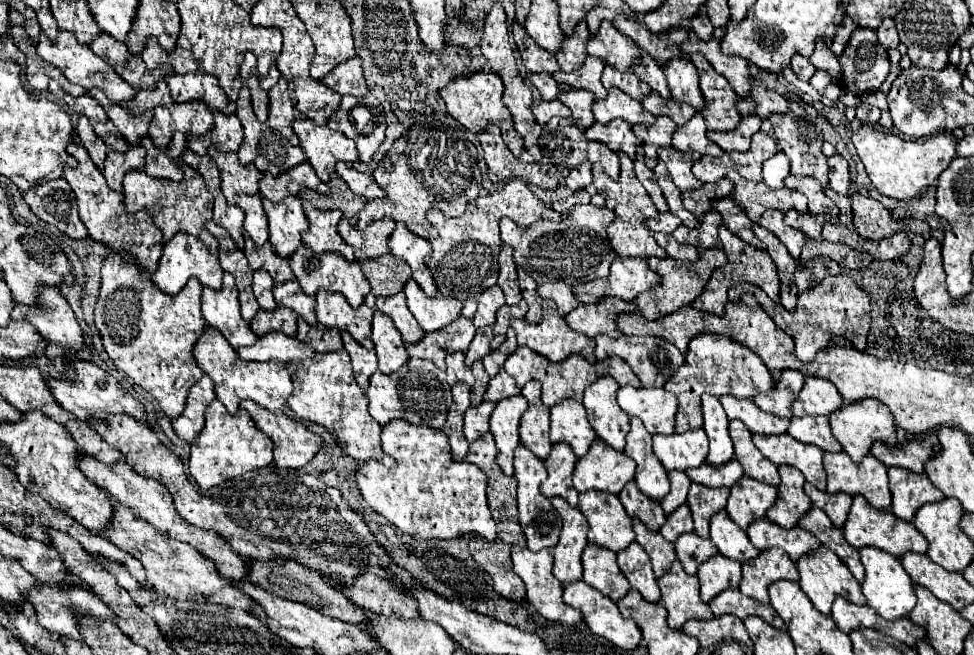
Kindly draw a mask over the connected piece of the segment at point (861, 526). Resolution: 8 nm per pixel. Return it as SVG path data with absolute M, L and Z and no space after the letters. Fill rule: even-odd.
M854 497L854 499L852 499L852 507L850 507L848 519L846 519L844 527L842 527L842 533L844 533L846 541L848 541L852 547L856 547L856 549L870 545L870 547L884 549L884 551L888 551L888 553L894 555L894 557L900 557L900 555L906 553L906 551L926 553L926 549L928 549L926 537L922 537L922 535L918 533L918 529L916 529L910 521L898 519L898 517L896 517L894 513L890 513L890 511L878 511L878 509L874 509L864 497Z

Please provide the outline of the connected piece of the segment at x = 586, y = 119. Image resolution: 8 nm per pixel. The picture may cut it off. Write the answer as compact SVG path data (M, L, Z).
M568 89L568 91L562 91L558 99L572 111L572 119L580 131L586 131L594 123L594 115L590 109L594 103L594 95L590 91Z

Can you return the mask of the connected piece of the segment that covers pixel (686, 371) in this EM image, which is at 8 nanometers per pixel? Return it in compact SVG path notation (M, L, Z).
M702 333L694 337L688 345L686 351L686 363L680 367L670 381L666 381L664 389L674 393L678 397L678 413L676 413L676 431L686 433L690 429L702 427L702 411L700 411L700 395L710 393L710 395L734 395L734 397L744 397L750 399L760 391L768 391L774 387L774 379L762 359L746 349L744 345L736 343L736 339L730 339L726 335L716 335L716 333Z

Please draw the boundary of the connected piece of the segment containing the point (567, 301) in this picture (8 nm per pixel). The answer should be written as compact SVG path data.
M562 281L538 285L538 293L540 293L540 297L544 297L544 299L552 299L552 301L558 305L558 313L560 313L562 317L566 317L572 309L576 309L576 307L580 305L580 301L574 297L572 289L570 289L566 283L562 283Z

